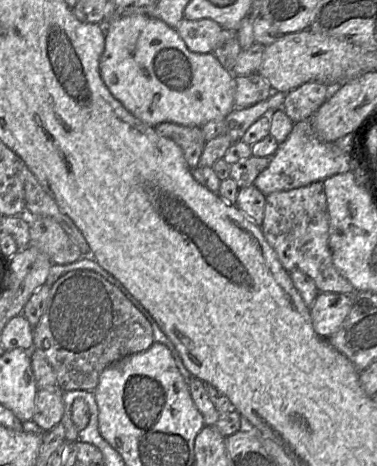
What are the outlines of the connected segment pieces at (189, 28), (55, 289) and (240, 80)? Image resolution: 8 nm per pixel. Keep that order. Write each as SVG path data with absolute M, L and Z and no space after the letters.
M182 19L175 28L188 49L195 53L213 53L221 42L223 28L211 19Z
M88 269L71 270L50 287L47 306L33 328L33 347L52 367L60 391L94 391L101 372L130 355L146 351L154 343L152 327L143 313L113 284Z
M258 72L235 76L235 108L247 108L267 100L273 89L268 81Z

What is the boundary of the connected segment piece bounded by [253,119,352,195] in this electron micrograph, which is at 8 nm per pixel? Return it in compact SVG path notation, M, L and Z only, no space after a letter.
M311 119L294 123L292 131L285 141L279 144L268 167L257 176L253 185L263 194L269 195L277 191L304 187L316 181L324 181L335 174L349 171L351 137L352 135L347 135L333 143L323 142L316 136Z

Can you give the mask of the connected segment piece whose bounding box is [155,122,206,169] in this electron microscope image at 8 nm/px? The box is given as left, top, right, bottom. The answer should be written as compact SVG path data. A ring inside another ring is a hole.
M163 122L158 124L155 129L160 135L170 138L182 148L189 168L199 167L201 154L206 143L201 127Z

